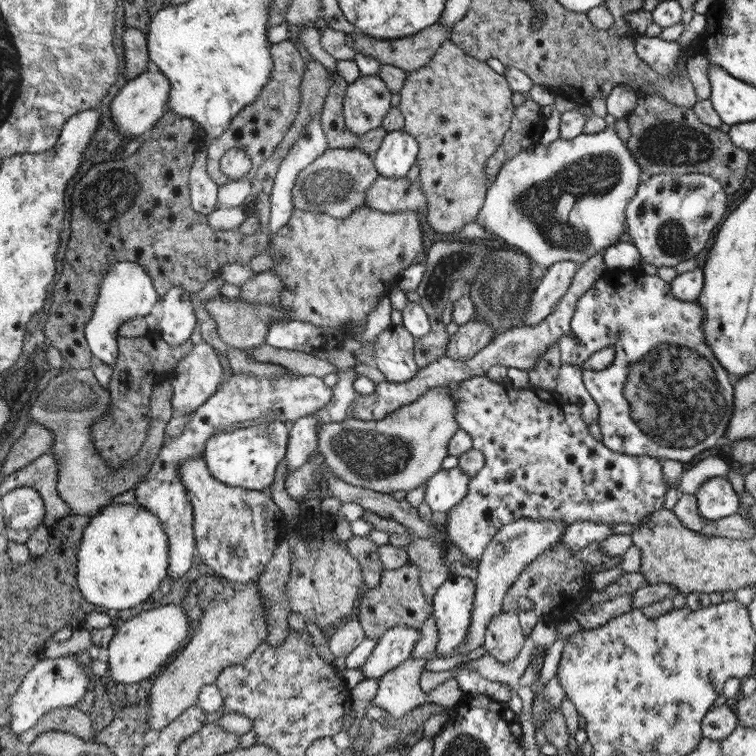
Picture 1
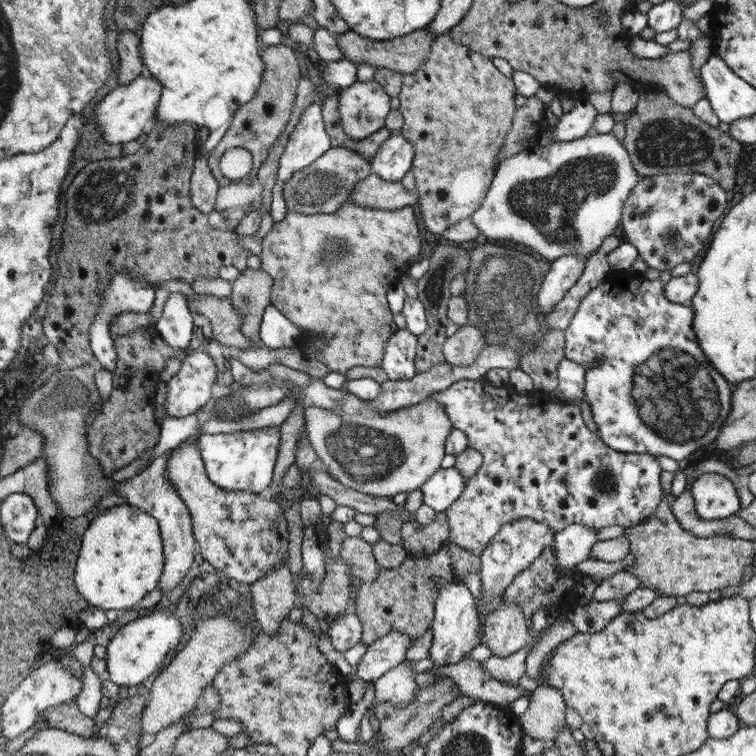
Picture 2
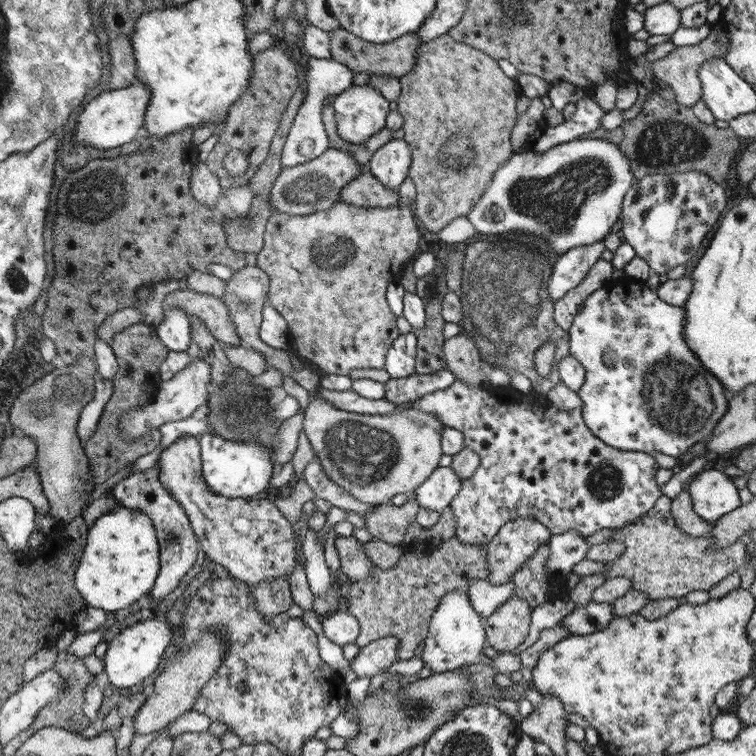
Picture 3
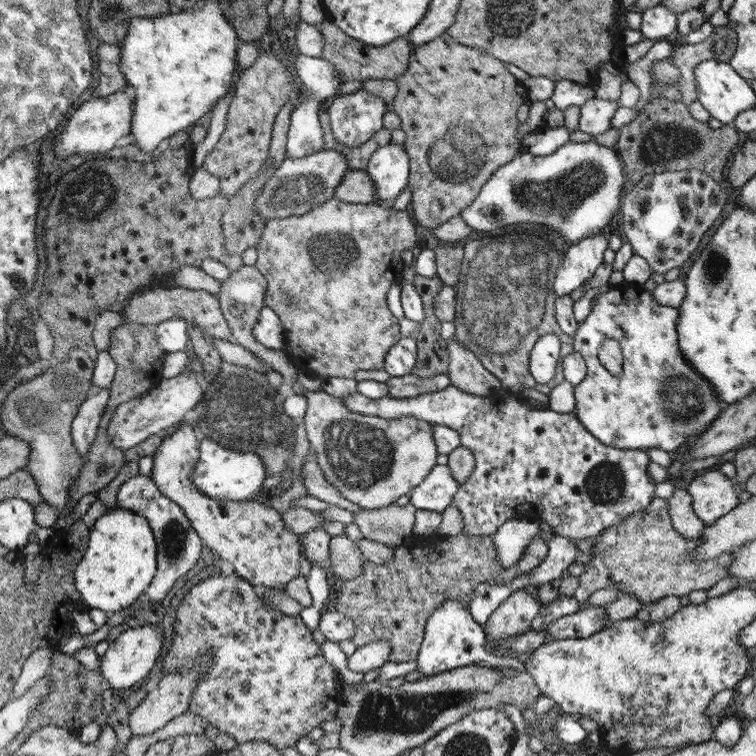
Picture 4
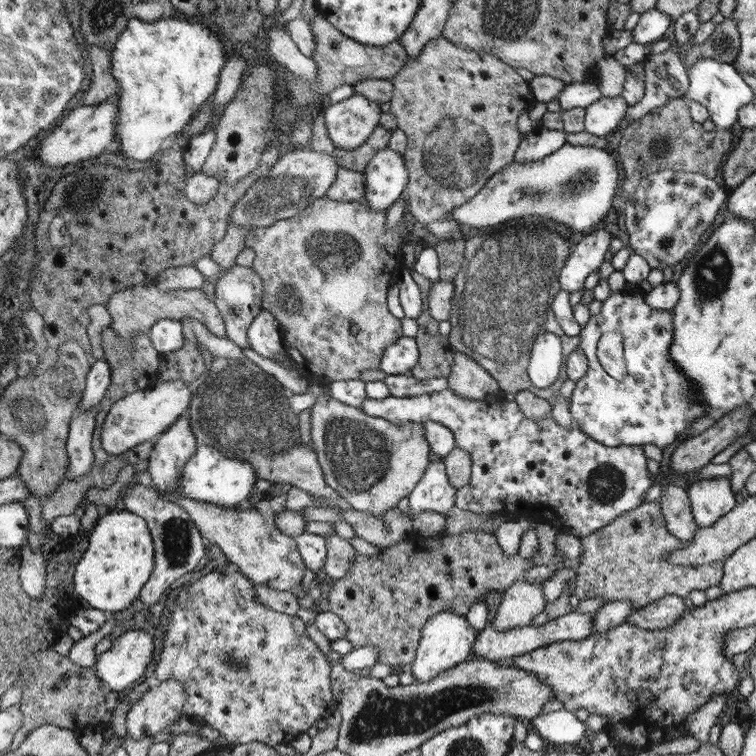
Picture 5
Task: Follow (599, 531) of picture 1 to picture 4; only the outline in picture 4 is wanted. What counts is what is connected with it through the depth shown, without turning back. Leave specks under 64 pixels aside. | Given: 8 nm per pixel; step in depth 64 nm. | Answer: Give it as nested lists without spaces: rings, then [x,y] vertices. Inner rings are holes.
[[[553,536],[549,542],[547,542],[547,546],[549,546],[549,552],[547,552],[547,556],[545,556],[545,560],[531,572],[531,576],[521,576],[521,578],[513,578],[513,580],[509,580],[507,584],[489,584],[489,582],[479,582],[473,590],[471,590],[471,600],[469,600],[469,614],[471,614],[471,618],[477,622],[477,624],[481,624],[481,626],[485,626],[485,620],[499,608],[499,604],[503,602],[503,600],[507,600],[509,598],[509,594],[513,594],[513,592],[517,592],[517,590],[521,590],[525,584],[529,584],[529,582],[533,582],[533,584],[549,584],[549,582],[553,582],[553,580],[559,580],[561,576],[563,576],[563,572],[573,564],[573,562],[577,562],[577,558],[581,556],[581,550],[577,548],[577,540],[571,540],[571,538],[563,538],[563,536]]]

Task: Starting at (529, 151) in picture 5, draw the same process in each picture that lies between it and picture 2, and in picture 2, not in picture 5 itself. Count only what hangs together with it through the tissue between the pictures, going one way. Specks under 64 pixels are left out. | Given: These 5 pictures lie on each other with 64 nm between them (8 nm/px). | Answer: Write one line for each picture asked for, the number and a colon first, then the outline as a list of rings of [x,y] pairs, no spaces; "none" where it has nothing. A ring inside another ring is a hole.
2: [[[575,100],[575,108],[569,110],[567,114],[563,114],[555,126],[555,132],[553,132],[553,142],[555,140],[575,140],[575,138],[581,138],[585,134],[589,134],[589,128],[595,120],[597,112],[595,108],[587,102],[587,100]]]
3: [[[583,96],[575,102],[575,112],[569,118],[563,118],[561,124],[535,132],[531,140],[535,140],[535,148],[539,152],[545,152],[557,144],[567,144],[573,140],[579,140],[601,126],[601,118],[605,116],[605,110],[599,108],[589,96]]]
4: [[[561,126],[561,128],[537,128],[533,132],[529,132],[527,136],[523,136],[523,144],[519,146],[519,152],[525,154],[533,154],[533,156],[547,156],[547,154],[553,154],[561,144],[569,142],[569,136],[573,134],[575,130],[567,128],[567,126]]]

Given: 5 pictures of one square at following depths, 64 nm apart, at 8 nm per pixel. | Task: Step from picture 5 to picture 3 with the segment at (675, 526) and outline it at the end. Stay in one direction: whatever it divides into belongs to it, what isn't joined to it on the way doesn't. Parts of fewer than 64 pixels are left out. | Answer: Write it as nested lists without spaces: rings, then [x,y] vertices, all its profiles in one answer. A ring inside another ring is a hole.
[[[685,490],[671,500],[671,516],[677,528],[681,528],[681,532],[691,538],[707,538],[715,528],[713,522],[709,524],[693,512],[693,500]]]

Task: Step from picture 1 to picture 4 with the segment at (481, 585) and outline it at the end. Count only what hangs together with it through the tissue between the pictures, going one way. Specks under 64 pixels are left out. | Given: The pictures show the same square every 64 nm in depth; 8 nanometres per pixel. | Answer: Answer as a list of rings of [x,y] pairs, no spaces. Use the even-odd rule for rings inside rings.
[[[509,520],[491,538],[493,552],[503,570],[519,564],[527,546],[533,540],[543,540],[543,530],[535,520]]]

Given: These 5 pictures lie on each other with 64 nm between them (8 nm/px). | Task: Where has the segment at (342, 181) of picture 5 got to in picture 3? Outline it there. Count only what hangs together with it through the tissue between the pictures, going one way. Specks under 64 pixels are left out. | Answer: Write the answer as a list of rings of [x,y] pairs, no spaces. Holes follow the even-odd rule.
[[[365,172],[341,190],[341,202],[355,208],[399,208],[399,188],[387,188],[379,178]]]

